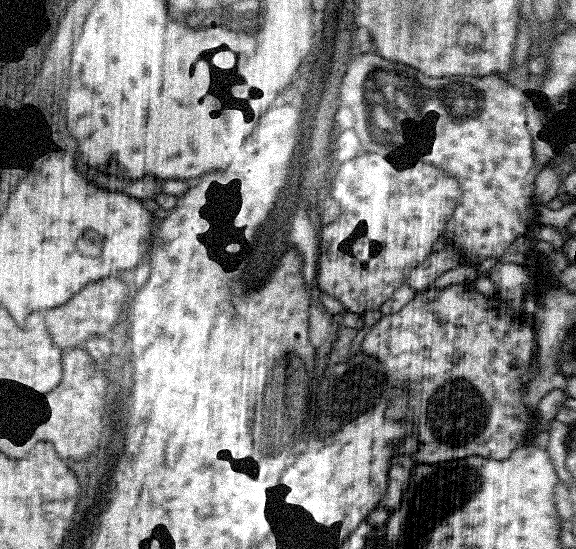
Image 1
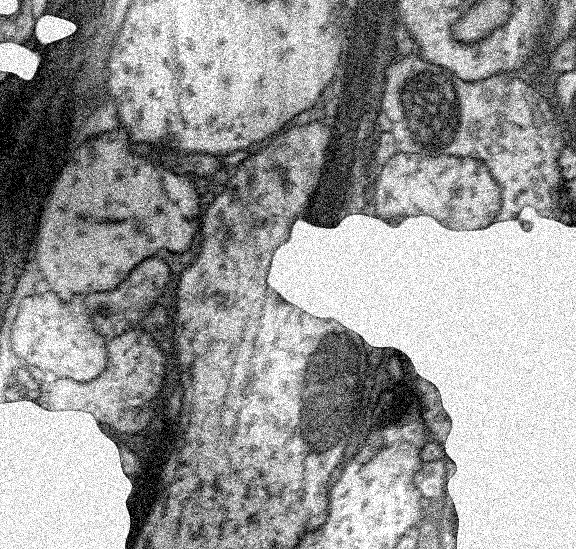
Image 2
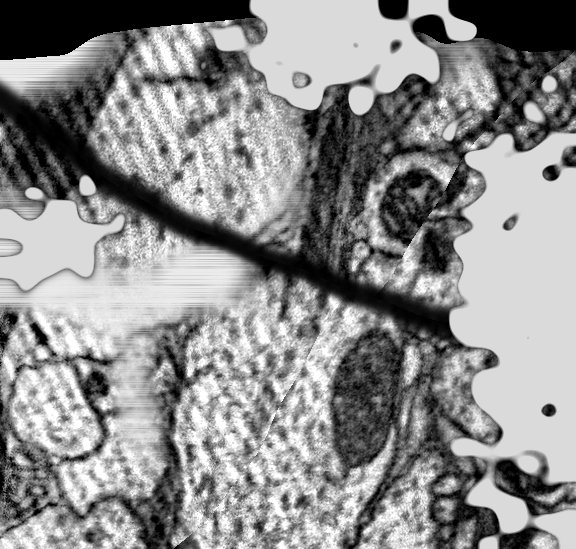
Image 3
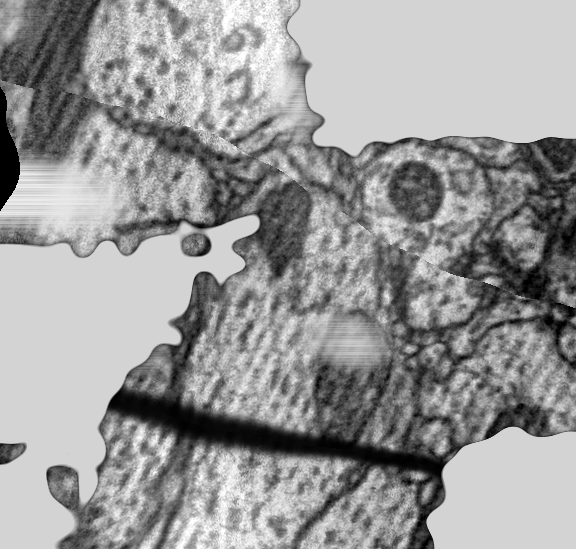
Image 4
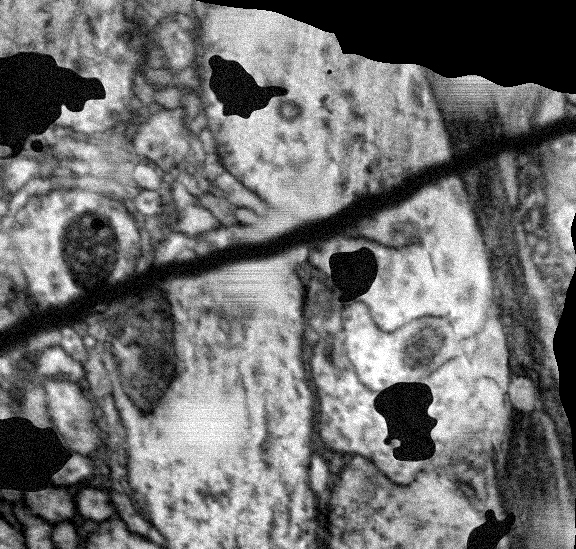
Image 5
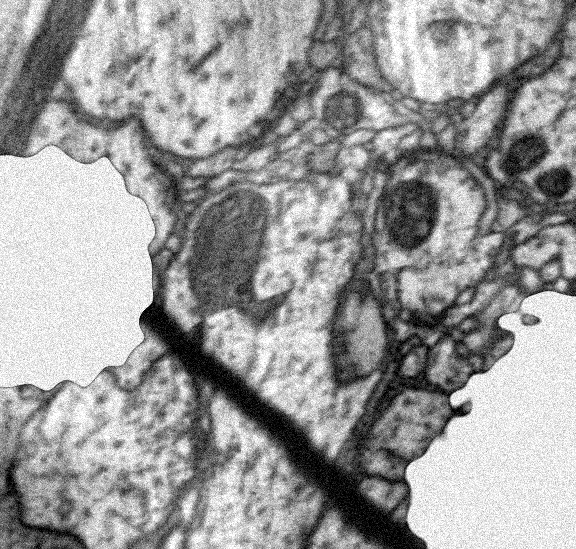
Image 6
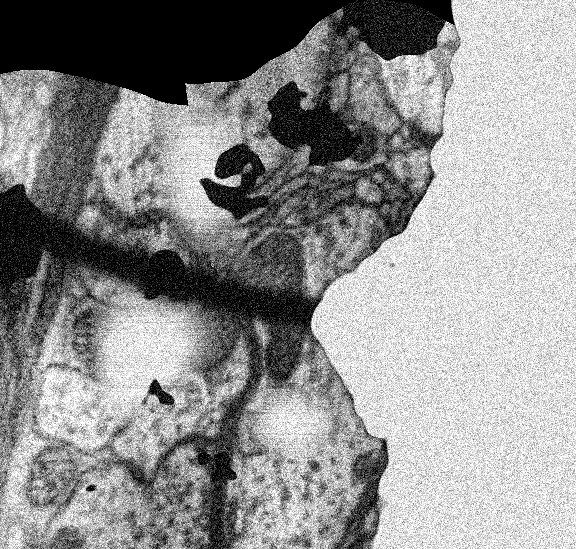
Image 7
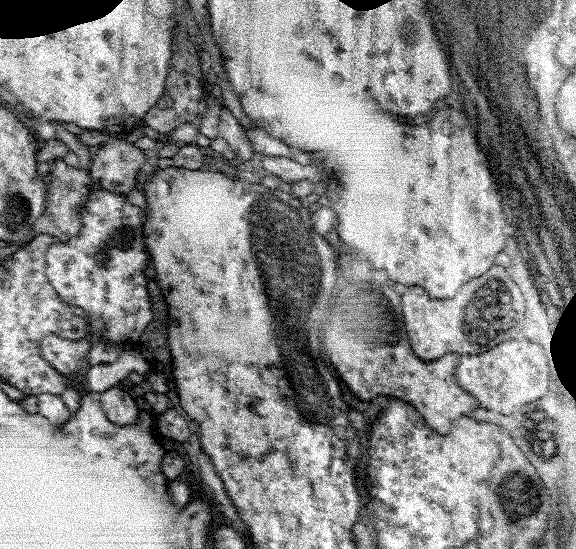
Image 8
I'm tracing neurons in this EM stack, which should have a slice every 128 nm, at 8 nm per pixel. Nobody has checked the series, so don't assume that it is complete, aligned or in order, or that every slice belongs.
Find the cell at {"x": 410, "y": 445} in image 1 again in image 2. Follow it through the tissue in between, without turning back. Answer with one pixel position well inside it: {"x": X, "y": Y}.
{"x": 432, "y": 452}

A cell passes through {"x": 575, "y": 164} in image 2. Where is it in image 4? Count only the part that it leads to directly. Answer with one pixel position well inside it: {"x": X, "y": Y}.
{"x": 511, "y": 187}

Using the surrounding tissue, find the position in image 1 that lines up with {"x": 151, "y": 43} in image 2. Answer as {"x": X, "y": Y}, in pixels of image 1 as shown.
{"x": 109, "y": 57}

